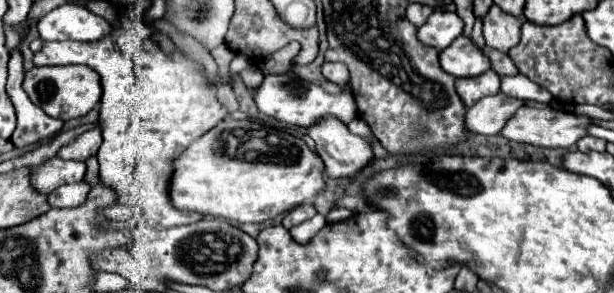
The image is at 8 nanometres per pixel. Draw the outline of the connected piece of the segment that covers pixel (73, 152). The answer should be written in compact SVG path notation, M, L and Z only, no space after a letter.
M94 127L82 135L78 135L74 141L58 149L56 157L62 159L74 159L74 161L86 161L90 155L96 155L102 145L102 131L100 127Z

